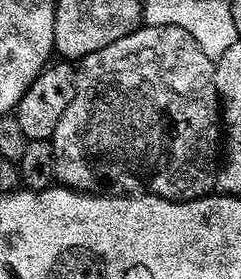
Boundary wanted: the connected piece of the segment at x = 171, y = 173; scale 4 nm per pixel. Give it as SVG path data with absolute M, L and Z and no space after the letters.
M140 25L139 29L129 32L129 36L121 36L121 40L113 40L113 44L105 44L105 48L101 48L97 52L93 52L89 56L78 59L77 69L75 72L75 91L73 92L73 100L69 100L69 108L65 108L65 116L61 116L61 120L57 124L57 128L50 138L51 147L53 148L53 156L55 157L55 182L61 186L70 186L72 190L82 190L89 194L105 194L108 196L134 196L137 194L156 194L158 198L174 198L176 200L186 200L189 198L201 198L205 194L210 194L216 189L215 174L217 178L217 162L215 166L215 157L220 157L221 142L219 146L219 134L221 138L221 103L219 93L215 87L215 62L212 55L206 54L203 47L197 44L197 40L193 40L193 36L189 36L189 32L185 32L185 28L173 28L172 26L148 26Z

